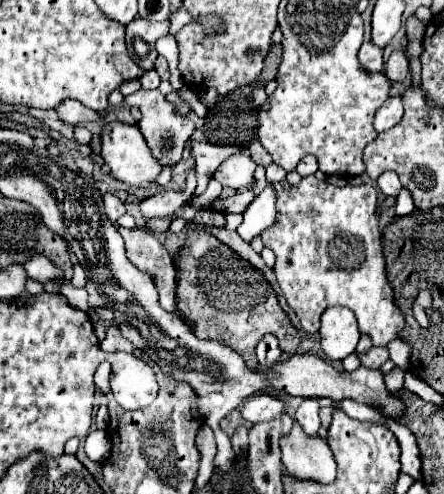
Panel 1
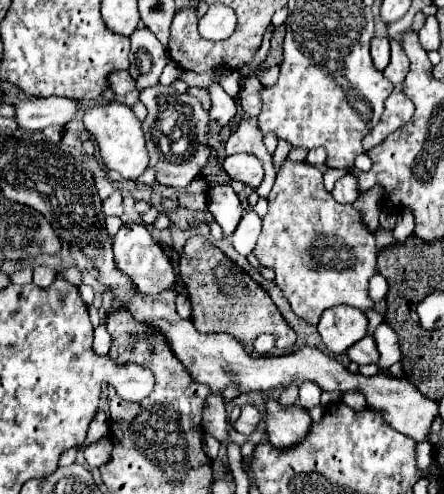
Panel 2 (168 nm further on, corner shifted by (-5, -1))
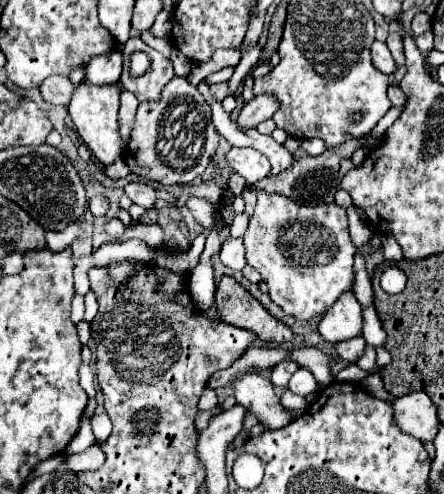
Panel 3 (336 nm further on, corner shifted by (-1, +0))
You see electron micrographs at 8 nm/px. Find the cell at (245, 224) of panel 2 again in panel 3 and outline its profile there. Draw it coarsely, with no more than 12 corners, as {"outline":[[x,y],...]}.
{"outline":[[226,239],[220,261],[234,271],[246,265],[242,239]]}

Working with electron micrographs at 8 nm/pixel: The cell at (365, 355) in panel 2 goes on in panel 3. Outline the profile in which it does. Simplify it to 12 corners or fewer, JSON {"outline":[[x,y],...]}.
{"outline":[[364,337],[336,343],[340,359],[356,363],[366,347]]}

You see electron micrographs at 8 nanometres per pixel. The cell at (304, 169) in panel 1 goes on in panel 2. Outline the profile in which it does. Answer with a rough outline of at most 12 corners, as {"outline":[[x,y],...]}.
{"outline":[[314,148],[306,156],[306,164],[322,166],[326,150]]}

